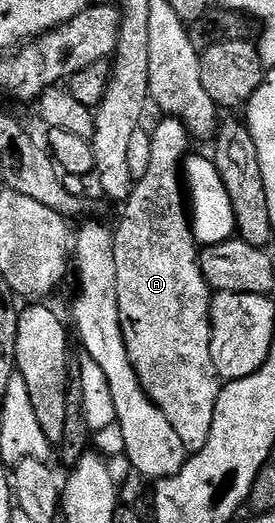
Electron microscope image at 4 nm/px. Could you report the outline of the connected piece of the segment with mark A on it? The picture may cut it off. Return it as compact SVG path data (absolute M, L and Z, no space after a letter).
M165 117L162 120L151 131L151 165L147 165L147 173L143 173L143 177L134 182L132 191L137 195L173 195L173 199L124 200L125 212L113 235L117 258L115 277L118 278L119 317L131 365L150 401L167 417L187 451L192 453L203 449L203 445L207 445L207 437L211 437L215 405L223 380L218 377L211 361L211 288L205 284L201 267L197 263L199 244L193 236L191 219L187 214L187 199L183 194L183 164L191 151L191 136L180 119Z

